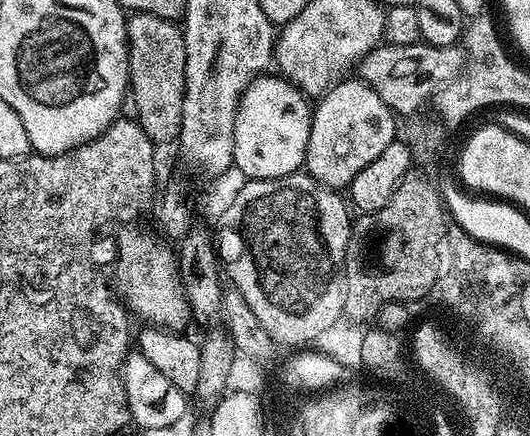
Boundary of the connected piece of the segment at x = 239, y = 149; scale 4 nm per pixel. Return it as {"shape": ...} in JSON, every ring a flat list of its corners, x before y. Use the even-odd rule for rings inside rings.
{"shape":[[259,75,247,85,238,100,238,110,234,123,234,164,235,170,243,173,243,178,263,181,276,179,289,173,297,173,306,164,306,148,310,138,312,105,305,93,297,85,281,75,266,77]]}

